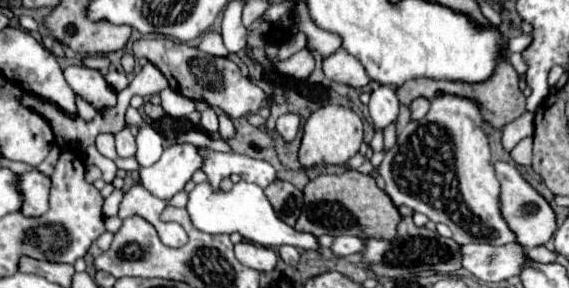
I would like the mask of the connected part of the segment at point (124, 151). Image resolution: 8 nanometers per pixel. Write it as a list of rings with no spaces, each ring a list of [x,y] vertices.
[[[123,129],[115,137],[115,145],[117,145],[119,157],[133,157],[135,155],[135,137],[131,137],[129,129]]]

